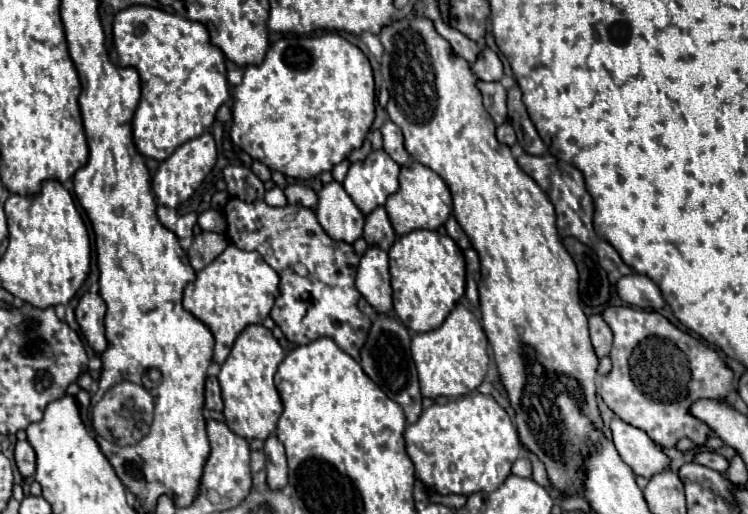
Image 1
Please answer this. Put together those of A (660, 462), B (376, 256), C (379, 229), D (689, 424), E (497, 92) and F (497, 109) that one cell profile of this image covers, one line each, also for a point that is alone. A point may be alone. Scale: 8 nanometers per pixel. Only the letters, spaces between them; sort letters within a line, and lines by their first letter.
A
B
C
D
E F

